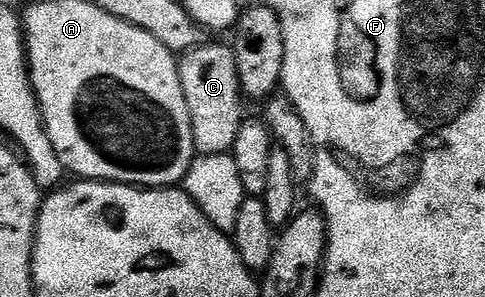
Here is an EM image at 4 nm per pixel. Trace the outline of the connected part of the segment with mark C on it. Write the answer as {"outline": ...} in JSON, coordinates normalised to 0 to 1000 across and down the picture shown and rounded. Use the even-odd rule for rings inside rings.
{"outline":[[[464,148],[421,162],[379,178],[371,192],[365,222],[369,276],[377,290],[377,330],[386,330],[404,522],[462,525],[478,515],[485,465],[493,465],[493,438],[501,414],[501,300],[493,276],[489,178],[474,152],[470,162]]]}

